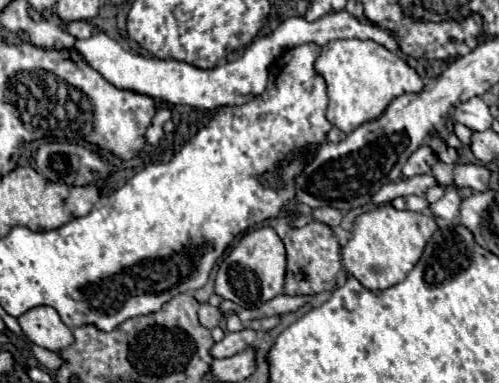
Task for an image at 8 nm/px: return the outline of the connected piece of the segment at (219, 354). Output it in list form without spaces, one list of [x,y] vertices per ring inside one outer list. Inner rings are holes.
[[[245,328],[245,330],[239,330],[239,332],[229,332],[221,342],[217,342],[211,348],[211,356],[213,358],[227,358],[227,356],[233,356],[233,354],[239,354],[243,348],[253,346],[255,338],[257,338],[257,332],[251,330],[251,328]]]

